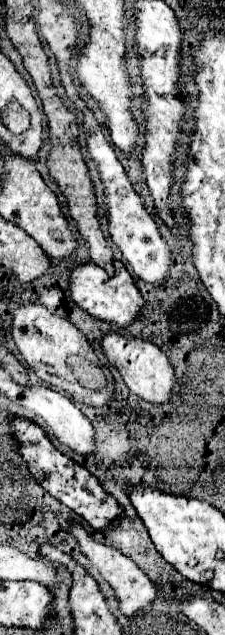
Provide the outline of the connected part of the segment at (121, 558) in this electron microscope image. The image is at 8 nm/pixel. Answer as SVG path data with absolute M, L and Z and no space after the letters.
M79 524L73 526L73 534L75 534L75 538L77 538L77 542L79 542L81 550L83 550L83 554L99 568L99 572L103 574L103 578L113 586L113 590L115 590L115 594L117 594L117 598L119 598L121 612L123 612L125 616L133 616L137 610L145 608L147 604L153 604L153 602L161 596L159 588L149 580L149 576L147 576L131 558L127 558L123 552L119 552L119 550L113 548L113 546L95 542L93 536L91 536L89 532L85 532L85 528L81 528Z

